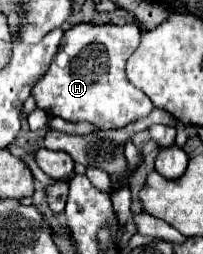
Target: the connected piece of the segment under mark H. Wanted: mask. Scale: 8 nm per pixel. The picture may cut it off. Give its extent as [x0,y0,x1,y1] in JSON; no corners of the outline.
[32,23,154,129]

